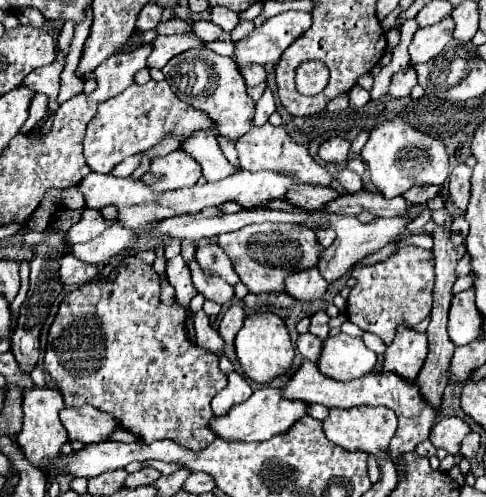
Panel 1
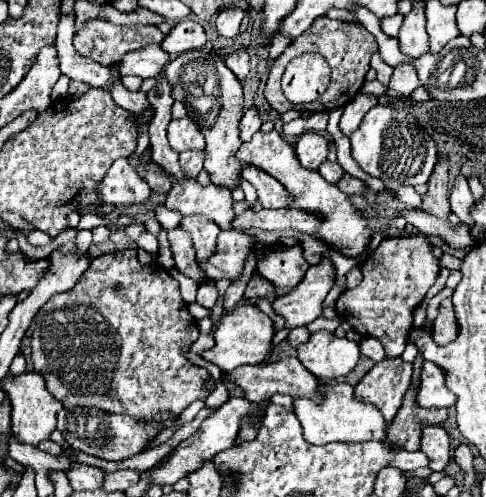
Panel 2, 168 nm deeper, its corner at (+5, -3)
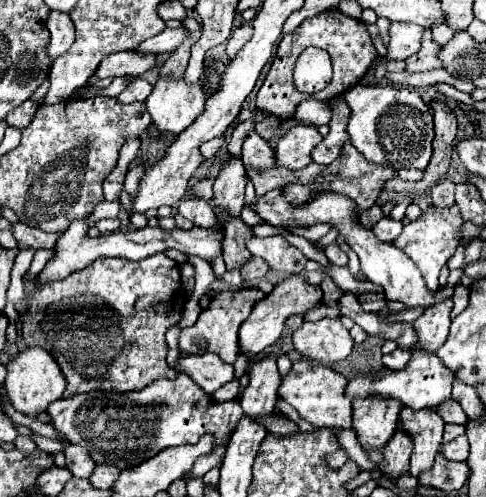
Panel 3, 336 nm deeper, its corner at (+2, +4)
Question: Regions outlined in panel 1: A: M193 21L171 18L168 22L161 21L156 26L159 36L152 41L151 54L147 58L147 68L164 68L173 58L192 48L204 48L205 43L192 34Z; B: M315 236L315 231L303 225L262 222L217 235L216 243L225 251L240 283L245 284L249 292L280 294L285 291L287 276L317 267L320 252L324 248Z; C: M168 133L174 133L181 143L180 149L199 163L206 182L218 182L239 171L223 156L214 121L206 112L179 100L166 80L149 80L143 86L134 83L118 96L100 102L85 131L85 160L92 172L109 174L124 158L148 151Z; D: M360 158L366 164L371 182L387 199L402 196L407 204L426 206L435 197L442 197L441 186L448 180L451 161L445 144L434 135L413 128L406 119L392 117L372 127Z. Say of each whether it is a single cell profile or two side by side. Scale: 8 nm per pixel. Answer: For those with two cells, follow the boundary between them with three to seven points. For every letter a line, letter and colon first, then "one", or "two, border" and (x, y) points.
A: two, border (190, 31), (174, 33), (159, 35)
B: one
C: two, border (215, 133), (212, 130), (195, 130), (180, 141)
D: two, border (440, 187), (431, 183), (419, 183), (409, 187), (403, 194)

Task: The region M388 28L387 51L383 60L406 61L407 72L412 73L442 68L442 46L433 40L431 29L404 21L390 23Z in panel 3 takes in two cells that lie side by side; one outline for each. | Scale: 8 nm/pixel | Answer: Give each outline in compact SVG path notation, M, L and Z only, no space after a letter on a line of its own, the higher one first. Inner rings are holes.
M396 21L390 23L388 30L387 51L384 53L383 60L407 61L421 49L422 33L425 29L415 23Z
M425 29L425 32L422 33L421 49L406 61L407 72L428 72L442 68L443 62L440 60L442 46L433 40L431 31L431 29Z

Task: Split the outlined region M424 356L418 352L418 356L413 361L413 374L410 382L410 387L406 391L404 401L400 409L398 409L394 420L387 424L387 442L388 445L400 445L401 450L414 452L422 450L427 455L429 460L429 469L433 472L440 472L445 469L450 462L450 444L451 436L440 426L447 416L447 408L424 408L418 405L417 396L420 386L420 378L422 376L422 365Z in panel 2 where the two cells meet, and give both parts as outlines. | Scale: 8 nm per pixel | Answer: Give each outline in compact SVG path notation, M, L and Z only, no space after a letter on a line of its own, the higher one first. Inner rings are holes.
M418 352L413 361L410 387L406 391L402 406L398 409L394 420L387 424L386 444L400 445L401 450L410 452L419 450L422 429L426 425L438 425L449 415L447 408L424 408L418 405L417 396L424 361L424 356Z
M440 424L426 425L422 429L419 450L422 450L427 455L429 469L433 472L443 471L448 462L450 462L450 444L452 439L448 434L446 429L443 429Z

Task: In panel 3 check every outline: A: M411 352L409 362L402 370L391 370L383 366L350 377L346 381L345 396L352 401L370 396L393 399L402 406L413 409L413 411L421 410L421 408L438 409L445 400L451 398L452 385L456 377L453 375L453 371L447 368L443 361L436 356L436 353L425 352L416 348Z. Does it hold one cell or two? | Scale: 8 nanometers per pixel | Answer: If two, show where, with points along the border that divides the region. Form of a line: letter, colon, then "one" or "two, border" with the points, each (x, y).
A: one

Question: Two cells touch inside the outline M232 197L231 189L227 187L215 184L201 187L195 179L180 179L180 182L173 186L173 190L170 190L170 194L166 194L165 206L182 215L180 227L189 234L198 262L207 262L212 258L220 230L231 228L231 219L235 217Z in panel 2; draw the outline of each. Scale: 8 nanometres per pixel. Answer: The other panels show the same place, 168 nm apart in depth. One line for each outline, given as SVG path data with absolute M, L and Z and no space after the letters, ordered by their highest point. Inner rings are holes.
M180 179L180 182L173 186L173 190L170 190L170 194L166 194L165 206L167 209L178 211L182 218L201 216L215 223L221 230L227 230L231 228L231 219L235 217L232 197L231 189L227 187L215 184L201 187L195 179Z
M188 216L182 218L180 227L191 238L198 262L207 262L216 251L217 237L220 228L215 223L201 216Z

